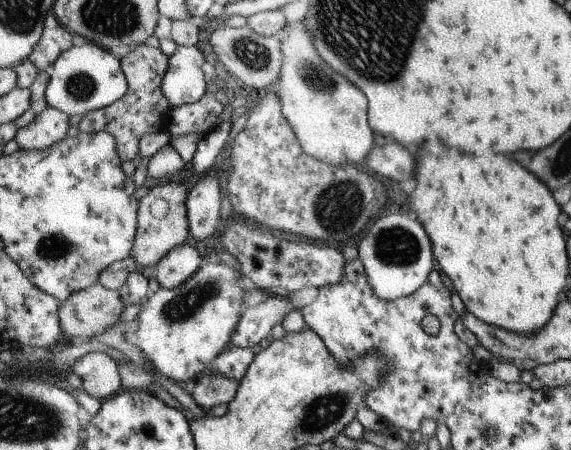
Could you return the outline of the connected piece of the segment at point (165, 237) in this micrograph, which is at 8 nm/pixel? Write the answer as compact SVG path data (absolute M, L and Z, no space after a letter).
M178 180L155 182L146 196L142 198L138 238L131 256L139 270L161 262L171 250L186 242L187 236L190 235L189 215L186 212L188 199L185 185Z

